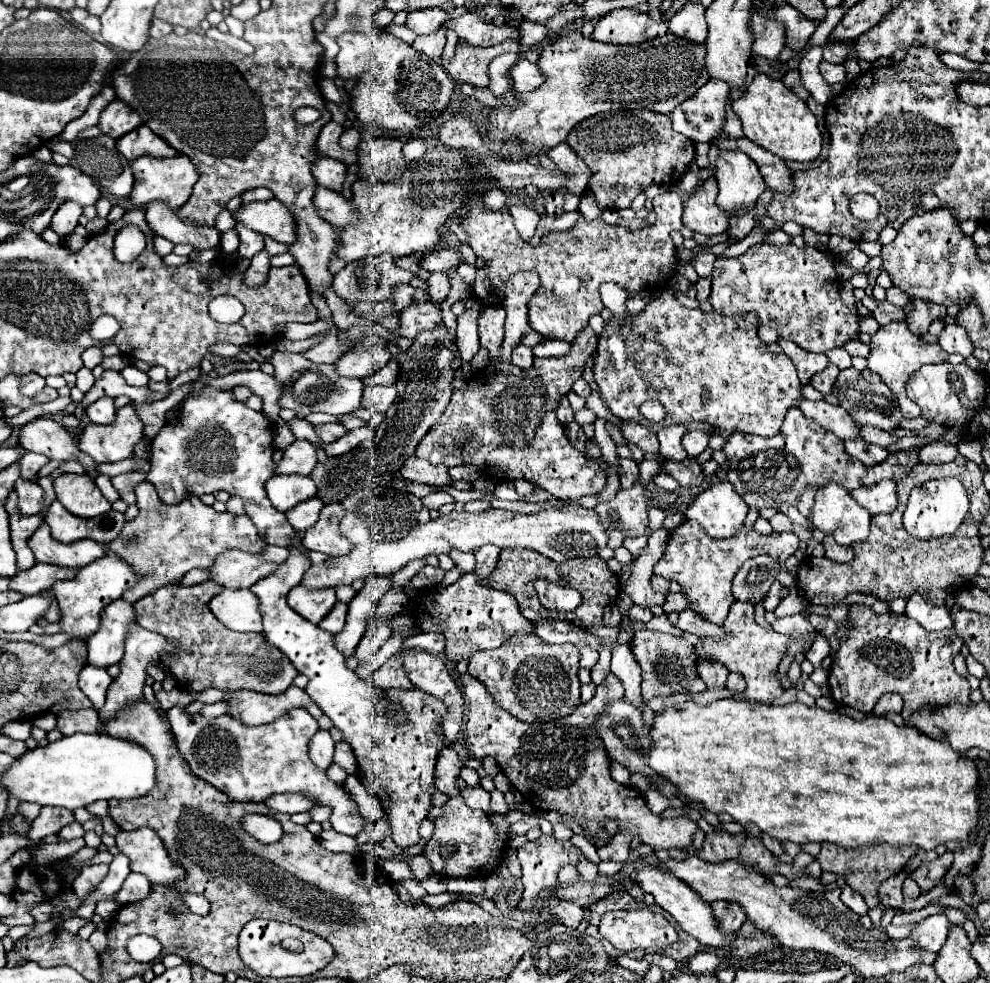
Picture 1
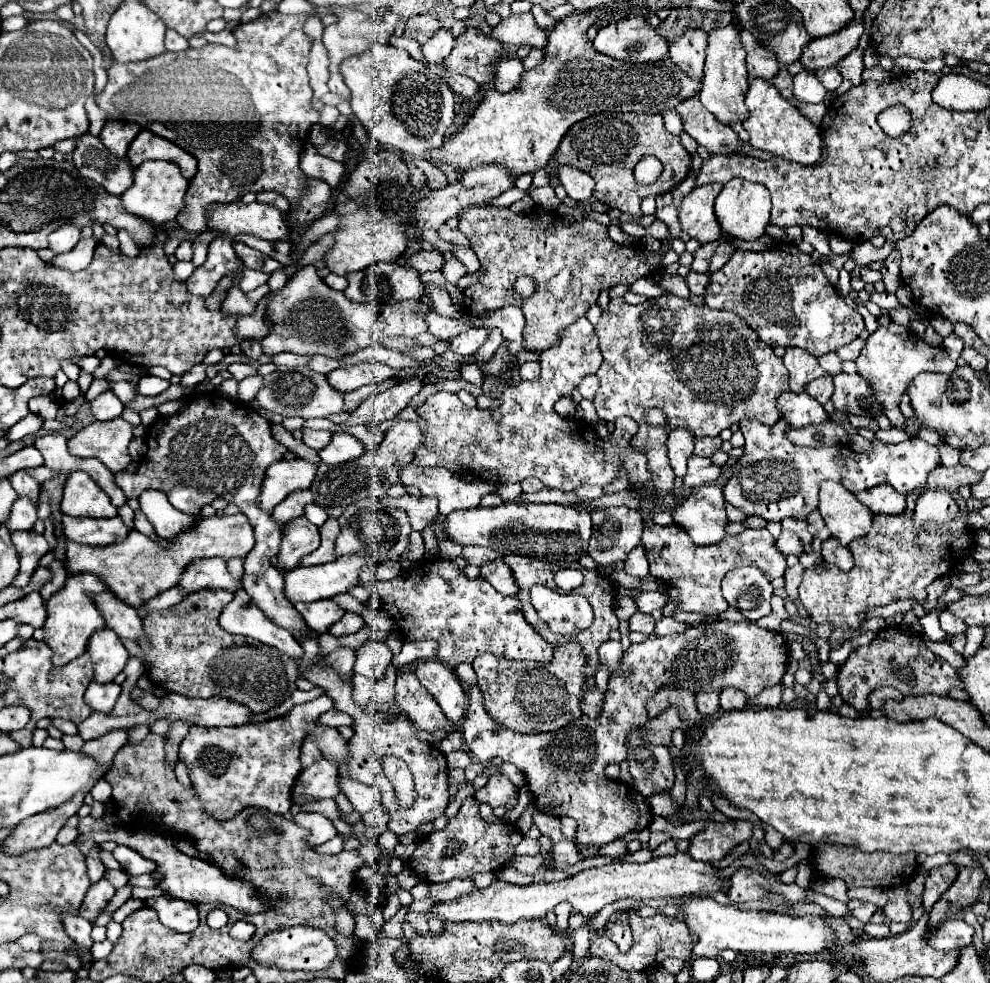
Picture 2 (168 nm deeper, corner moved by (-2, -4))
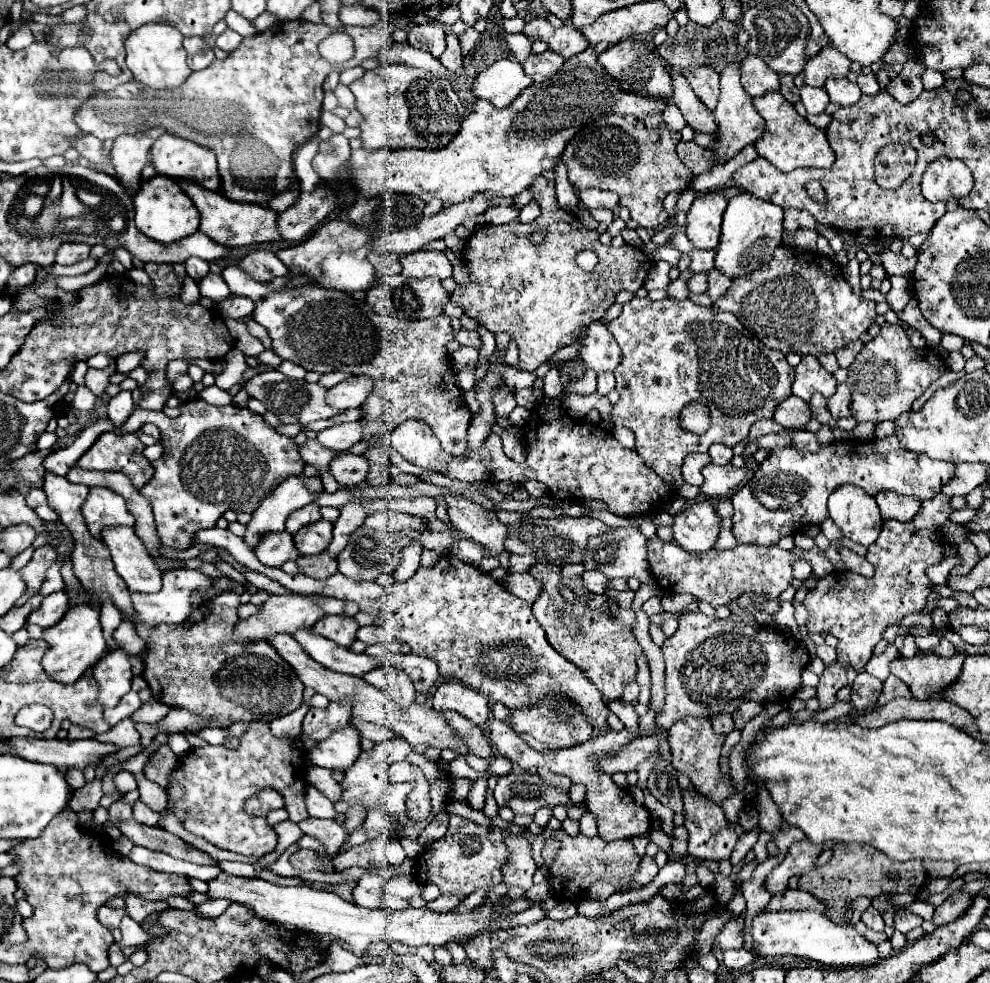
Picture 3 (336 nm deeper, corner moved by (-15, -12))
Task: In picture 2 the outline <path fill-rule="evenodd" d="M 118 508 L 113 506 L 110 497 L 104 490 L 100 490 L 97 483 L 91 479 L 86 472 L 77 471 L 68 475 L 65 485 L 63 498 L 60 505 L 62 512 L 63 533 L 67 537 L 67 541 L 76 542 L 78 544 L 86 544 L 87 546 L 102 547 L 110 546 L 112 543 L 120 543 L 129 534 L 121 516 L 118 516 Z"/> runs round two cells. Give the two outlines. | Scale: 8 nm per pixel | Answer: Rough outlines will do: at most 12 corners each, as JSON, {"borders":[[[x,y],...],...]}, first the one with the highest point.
{"borders":[[[86,472],[68,475],[62,515],[114,518],[118,508]],[[62,515],[67,541],[102,547],[129,534],[121,516]]]}

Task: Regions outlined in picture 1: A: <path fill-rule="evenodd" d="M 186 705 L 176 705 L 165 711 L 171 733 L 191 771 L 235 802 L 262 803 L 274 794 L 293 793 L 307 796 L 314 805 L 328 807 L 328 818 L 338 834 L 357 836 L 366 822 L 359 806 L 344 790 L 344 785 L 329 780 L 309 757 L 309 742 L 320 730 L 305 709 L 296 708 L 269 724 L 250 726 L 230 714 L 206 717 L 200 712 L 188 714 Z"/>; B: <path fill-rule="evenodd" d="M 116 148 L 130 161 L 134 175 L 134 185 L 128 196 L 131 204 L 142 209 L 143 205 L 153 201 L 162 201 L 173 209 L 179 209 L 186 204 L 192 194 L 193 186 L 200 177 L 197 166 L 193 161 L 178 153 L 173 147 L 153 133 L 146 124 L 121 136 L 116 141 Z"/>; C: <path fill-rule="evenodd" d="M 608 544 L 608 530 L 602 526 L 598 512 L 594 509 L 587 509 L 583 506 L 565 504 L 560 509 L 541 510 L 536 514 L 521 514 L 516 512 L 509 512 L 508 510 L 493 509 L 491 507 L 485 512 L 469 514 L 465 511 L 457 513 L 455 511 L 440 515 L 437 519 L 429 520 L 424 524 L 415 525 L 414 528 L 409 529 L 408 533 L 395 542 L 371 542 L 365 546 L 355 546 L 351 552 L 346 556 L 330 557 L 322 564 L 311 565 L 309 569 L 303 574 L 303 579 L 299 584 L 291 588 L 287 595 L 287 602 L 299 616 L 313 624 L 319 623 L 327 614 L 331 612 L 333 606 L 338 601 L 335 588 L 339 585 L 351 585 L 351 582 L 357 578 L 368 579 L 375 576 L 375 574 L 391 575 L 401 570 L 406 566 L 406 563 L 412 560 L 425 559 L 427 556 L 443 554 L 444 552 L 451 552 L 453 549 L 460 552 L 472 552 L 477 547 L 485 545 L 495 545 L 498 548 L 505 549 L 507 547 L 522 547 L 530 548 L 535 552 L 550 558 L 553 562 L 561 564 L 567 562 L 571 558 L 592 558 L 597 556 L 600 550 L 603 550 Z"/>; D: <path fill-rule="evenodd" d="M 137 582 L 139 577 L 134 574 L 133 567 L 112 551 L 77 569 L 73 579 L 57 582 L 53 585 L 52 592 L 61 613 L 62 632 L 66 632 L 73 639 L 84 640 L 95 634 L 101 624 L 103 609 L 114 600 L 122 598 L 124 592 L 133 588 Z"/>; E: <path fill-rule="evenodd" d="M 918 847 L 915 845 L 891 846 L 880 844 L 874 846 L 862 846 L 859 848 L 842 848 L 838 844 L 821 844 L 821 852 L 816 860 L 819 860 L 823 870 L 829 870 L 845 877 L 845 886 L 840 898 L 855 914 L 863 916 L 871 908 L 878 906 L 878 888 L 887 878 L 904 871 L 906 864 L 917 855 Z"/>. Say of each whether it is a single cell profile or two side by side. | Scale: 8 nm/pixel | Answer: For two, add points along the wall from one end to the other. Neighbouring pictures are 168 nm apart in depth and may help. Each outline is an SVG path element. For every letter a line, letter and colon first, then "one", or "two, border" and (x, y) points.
A: one
B: two, border (178, 154), (169, 157), (143, 154), (130, 161)
C: two, border (299, 583), (311, 589), (321, 587), (334, 588)
D: one
E: two, border (846, 884), (859, 892), (864, 902), (870, 908)

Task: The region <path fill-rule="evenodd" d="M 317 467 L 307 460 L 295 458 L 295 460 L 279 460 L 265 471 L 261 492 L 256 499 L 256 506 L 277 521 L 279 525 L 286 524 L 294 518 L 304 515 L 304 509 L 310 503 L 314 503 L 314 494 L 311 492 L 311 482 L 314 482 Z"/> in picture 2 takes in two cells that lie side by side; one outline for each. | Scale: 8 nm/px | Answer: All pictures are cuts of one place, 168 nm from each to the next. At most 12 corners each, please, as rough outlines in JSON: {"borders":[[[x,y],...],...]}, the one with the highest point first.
{"borders":[[[298,457],[268,466],[256,506],[272,514],[316,470]],[[311,489],[296,490],[270,516],[283,525],[303,516],[314,503]]]}

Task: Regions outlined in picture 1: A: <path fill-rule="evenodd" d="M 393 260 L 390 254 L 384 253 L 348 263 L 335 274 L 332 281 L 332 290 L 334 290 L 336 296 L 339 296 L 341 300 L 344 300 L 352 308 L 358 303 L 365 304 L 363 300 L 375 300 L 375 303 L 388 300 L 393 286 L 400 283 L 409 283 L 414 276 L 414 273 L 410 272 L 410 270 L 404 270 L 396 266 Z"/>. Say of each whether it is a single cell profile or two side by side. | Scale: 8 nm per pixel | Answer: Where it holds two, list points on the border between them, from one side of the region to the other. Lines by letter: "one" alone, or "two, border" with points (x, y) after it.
A: one

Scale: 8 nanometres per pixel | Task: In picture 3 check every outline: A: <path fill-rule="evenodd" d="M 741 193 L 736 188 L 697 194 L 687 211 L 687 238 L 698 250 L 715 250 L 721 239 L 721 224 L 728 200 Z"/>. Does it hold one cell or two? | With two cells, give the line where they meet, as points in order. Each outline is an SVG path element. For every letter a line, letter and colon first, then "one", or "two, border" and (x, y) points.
A: one

